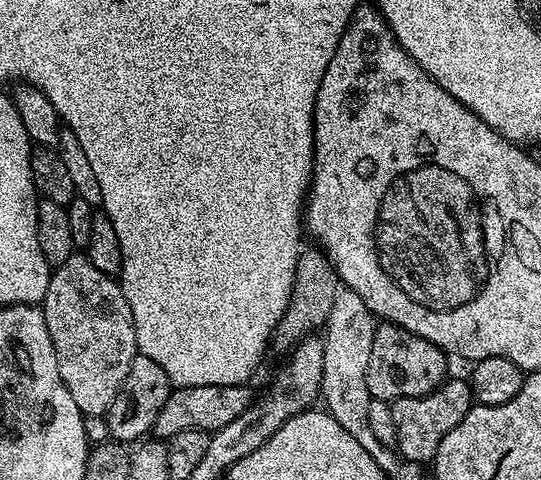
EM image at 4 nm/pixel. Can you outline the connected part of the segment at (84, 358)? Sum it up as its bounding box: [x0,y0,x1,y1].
[42,254,138,417]

